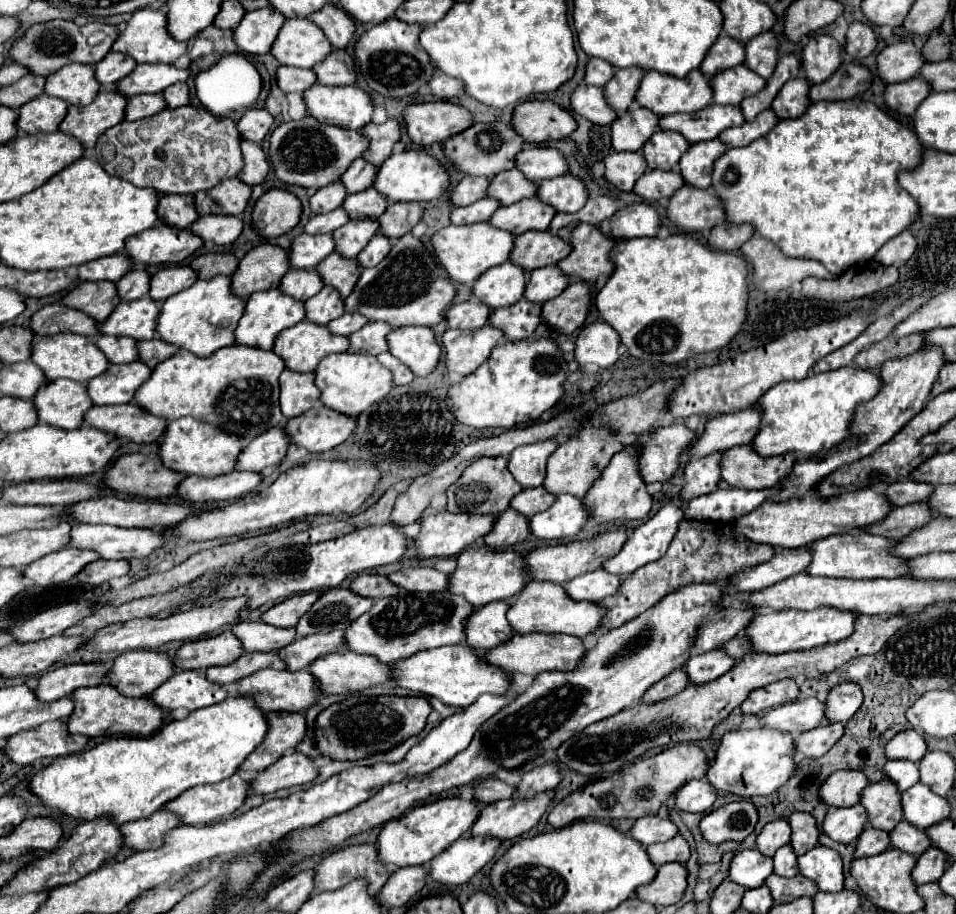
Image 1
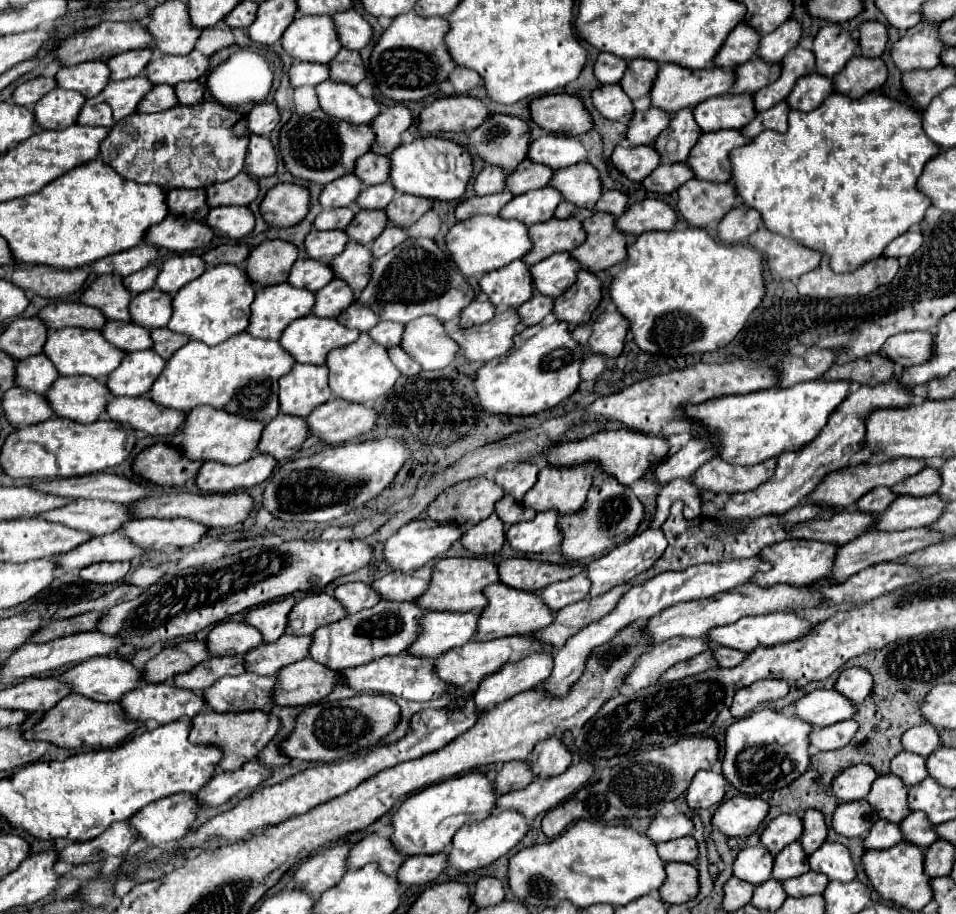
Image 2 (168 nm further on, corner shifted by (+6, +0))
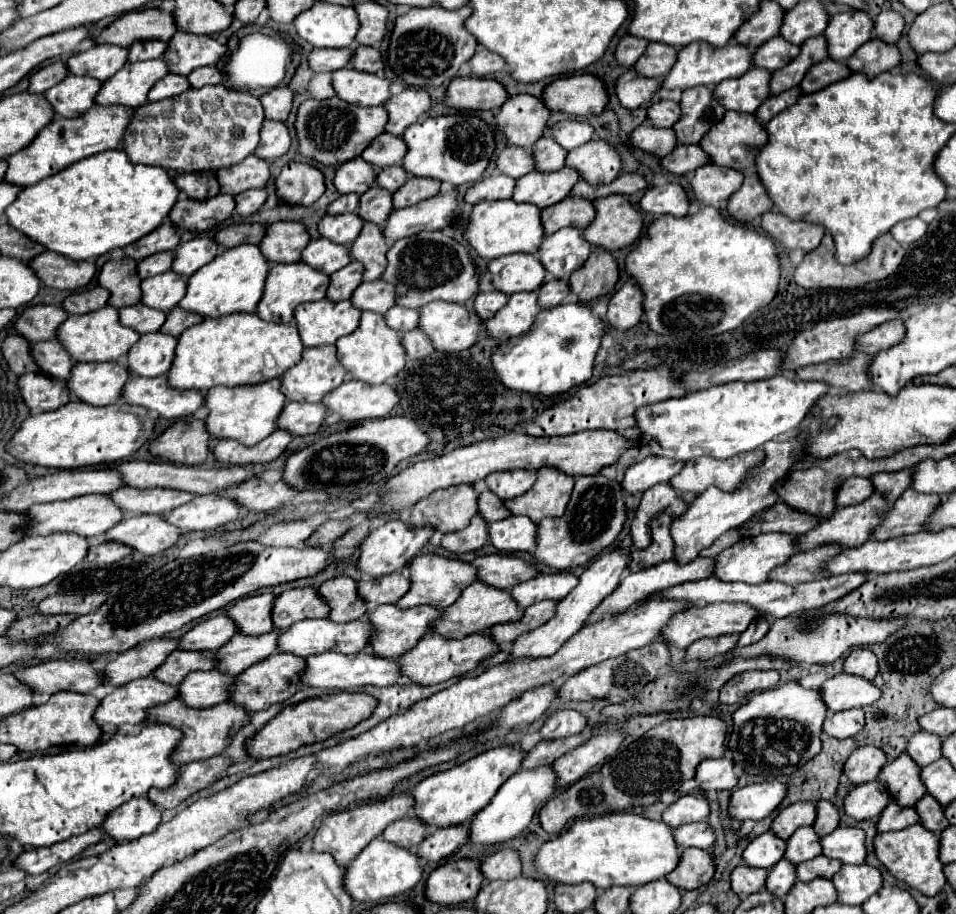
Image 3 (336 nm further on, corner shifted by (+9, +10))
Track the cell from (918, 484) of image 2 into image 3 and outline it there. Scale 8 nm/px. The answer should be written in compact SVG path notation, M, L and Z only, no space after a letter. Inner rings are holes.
M911 470L879 472L879 474L873 474L869 480L873 482L875 492L883 494L887 504L893 504L901 496L901 492L909 488L909 476L911 476Z

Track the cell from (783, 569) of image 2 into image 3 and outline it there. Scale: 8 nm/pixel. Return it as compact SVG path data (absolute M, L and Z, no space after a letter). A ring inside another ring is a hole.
M759 534L759 536L753 536L753 538L745 538L745 540L739 540L737 544L733 544L731 548L725 548L721 554L715 556L715 572L713 576L723 580L723 582L745 582L745 584L763 584L769 580L769 572L777 566L777 564L783 564L791 554L795 554L797 548L793 548L793 536L789 534Z

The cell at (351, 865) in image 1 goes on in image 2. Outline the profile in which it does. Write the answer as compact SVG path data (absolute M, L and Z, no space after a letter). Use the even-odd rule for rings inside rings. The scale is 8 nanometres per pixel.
M370 834L352 846L352 850L346 858L346 868L362 868L362 866L374 862L374 864L378 864L380 872L384 872L386 876L394 876L396 870L400 868L402 860L404 858L400 858L400 854L396 854L396 850L392 850L392 842L388 842L388 838Z

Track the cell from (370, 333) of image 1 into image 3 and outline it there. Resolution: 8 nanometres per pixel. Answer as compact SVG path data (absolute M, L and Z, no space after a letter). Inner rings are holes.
M393 306L387 314L385 320L391 328L397 328L399 332L407 332L417 328L419 324L419 310L411 310L411 308L403 308L403 306Z

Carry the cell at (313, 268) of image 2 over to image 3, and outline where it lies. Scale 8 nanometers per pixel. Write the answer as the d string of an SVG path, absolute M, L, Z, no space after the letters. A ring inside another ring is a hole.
M317 238L307 244L301 260L305 264L309 264L311 268L319 268L325 274L333 274L333 272L341 270L343 266L347 266L353 258L351 258L349 246L335 244L327 238Z

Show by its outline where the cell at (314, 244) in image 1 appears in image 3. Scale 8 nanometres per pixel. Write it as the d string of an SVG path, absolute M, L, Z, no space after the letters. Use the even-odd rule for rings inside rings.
M337 214L337 216L325 216L319 222L319 232L323 238L329 238L337 244L345 244L351 246L353 240L359 236L363 228L363 220L357 214Z

